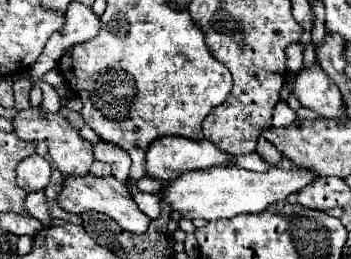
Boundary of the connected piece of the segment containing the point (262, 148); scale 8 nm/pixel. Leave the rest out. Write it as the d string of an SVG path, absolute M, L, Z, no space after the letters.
M263 137L259 139L255 153L259 153L259 157L261 157L263 161L271 163L271 165L277 165L277 163L283 159L283 155L281 155L281 153L279 153L267 139L263 139Z

